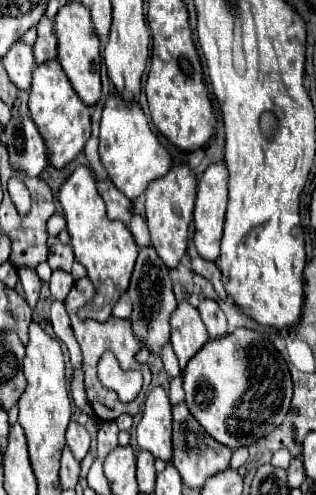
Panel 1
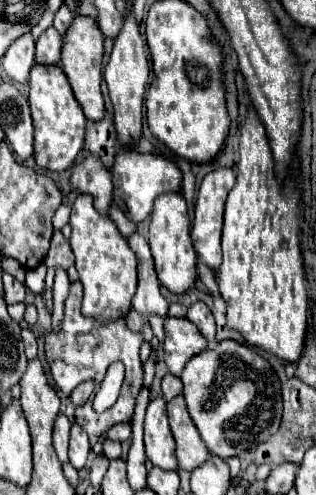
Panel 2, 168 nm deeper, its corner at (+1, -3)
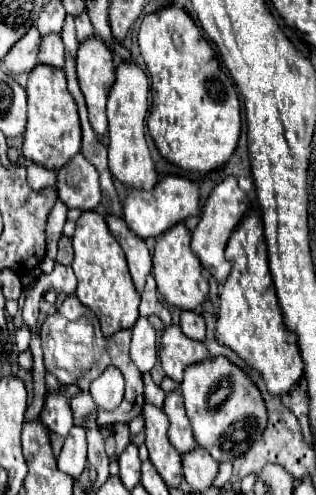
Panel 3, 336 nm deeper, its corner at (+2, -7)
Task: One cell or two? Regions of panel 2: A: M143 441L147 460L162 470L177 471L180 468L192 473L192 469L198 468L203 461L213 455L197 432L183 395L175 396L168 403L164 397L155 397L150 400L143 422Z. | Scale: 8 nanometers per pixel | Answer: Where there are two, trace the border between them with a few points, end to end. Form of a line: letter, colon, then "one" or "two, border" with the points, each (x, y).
A: two, border (167, 403), (165, 406), (166, 415), (175, 444), (174, 453), (179, 467)

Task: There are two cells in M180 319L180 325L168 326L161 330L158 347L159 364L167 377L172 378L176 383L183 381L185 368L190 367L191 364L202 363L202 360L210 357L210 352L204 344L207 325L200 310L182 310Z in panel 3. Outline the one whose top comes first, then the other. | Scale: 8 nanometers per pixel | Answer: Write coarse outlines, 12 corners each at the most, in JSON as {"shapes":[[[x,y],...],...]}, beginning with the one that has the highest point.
{"shapes":[[[182,310],[180,327],[204,342],[207,325],[200,310]],[[180,325],[161,330],[158,358],[167,377],[183,381],[185,368],[210,357],[204,342]]]}

